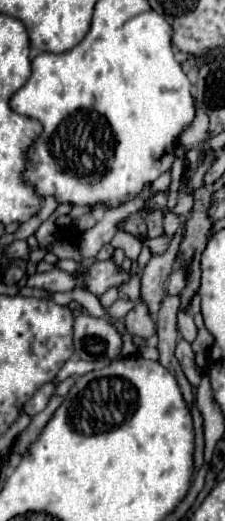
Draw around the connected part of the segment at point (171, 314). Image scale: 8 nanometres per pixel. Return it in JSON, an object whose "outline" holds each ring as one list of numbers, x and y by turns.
{"outline":[[165,295,157,313,157,337,159,337,159,363,169,369,185,397,187,403,193,399,193,387,187,381,185,373,181,371,181,365,175,357,175,345,179,339,179,329,177,329,177,313,179,313,181,297,179,295]]}

